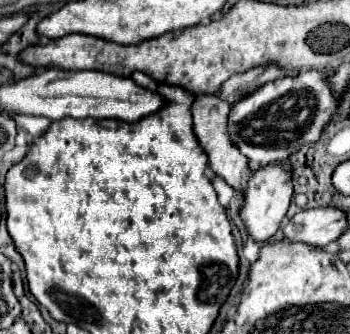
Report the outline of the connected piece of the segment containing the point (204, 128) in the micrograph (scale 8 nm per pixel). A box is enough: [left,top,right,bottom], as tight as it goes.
[192,95,250,193]

